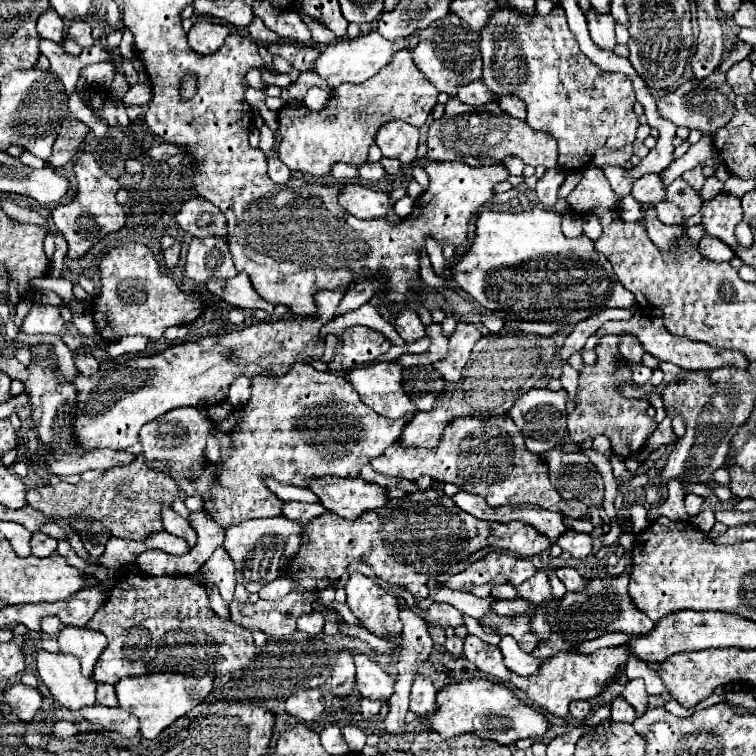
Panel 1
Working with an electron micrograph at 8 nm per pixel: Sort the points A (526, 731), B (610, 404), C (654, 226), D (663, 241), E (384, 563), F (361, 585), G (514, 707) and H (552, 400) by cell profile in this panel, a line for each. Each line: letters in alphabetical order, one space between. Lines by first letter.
A G
B
C D
E
F
H

